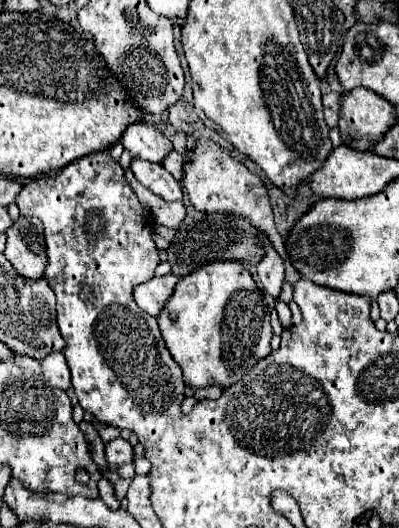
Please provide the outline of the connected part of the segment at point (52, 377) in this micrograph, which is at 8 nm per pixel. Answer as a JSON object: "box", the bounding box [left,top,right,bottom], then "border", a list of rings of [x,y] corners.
{"box":[42,352,70,390],"border":[[[54,352],[50,356],[46,356],[42,360],[42,372],[44,378],[60,390],[68,390],[70,388],[70,370],[66,364],[66,358],[62,356],[62,352]]]}

